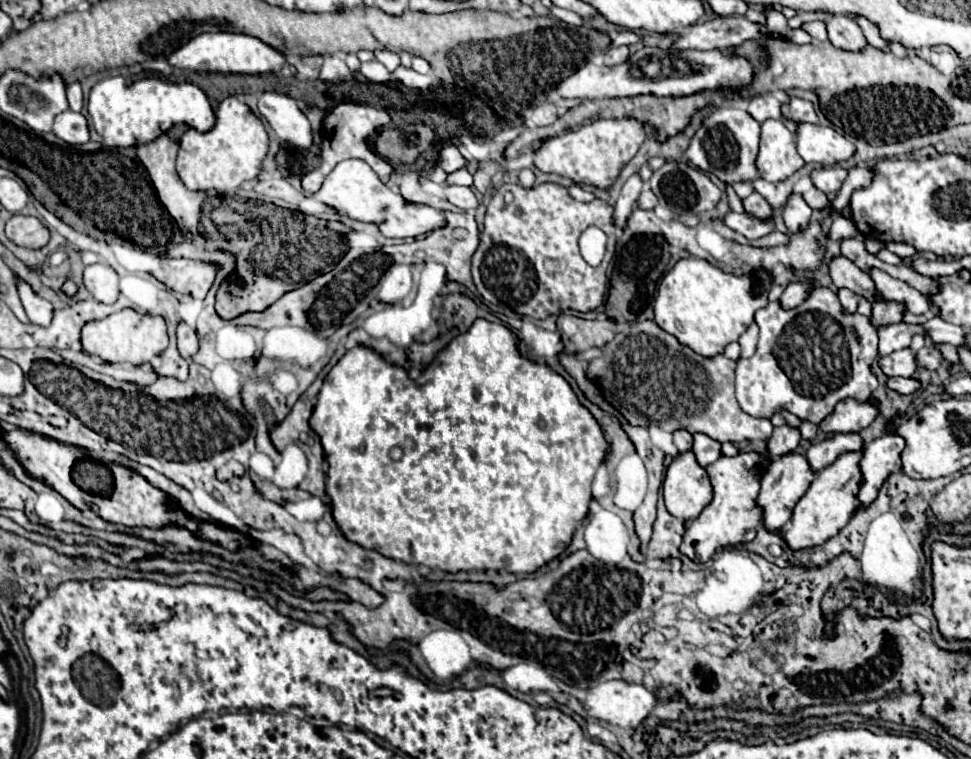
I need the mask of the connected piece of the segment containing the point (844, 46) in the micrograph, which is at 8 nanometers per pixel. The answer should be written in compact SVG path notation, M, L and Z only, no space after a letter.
M833 14L833 16L829 16L825 20L825 26L827 26L829 42L835 48L841 48L841 50L861 50L867 44L861 28L849 16Z

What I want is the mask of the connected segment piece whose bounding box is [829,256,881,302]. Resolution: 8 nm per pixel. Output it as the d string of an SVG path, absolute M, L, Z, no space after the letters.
M843 256L831 258L829 274L831 274L831 280L837 288L849 288L855 294L865 296L871 302L881 300L881 296L877 294L875 284L871 282L871 278L863 270L859 270L849 258L843 258Z

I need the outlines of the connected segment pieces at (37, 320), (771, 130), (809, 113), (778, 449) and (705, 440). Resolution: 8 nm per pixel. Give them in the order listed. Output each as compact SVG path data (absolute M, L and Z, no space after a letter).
M15 276L15 284L17 284L21 304L23 304L25 312L27 312L27 316L29 316L29 320L33 324L39 324L39 326L49 326L51 316L53 316L51 302L45 300L45 298L41 298L41 296L37 296L23 278Z
M765 120L761 124L761 142L755 164L759 176L769 182L785 180L805 164L795 150L795 136L781 120Z
M793 98L787 106L783 106L783 116L791 118L795 122L811 122L811 124L819 122L813 104L809 100L801 100L801 98Z
M783 424L783 426L775 428L773 436L769 438L767 454L769 454L771 458L775 458L775 456L783 456L783 454L789 454L789 452L793 452L793 450L799 446L799 440L801 440L799 428Z
M695 434L693 440L695 440L693 452L695 452L701 466L709 466L721 456L721 444L715 442L713 438L709 438L707 434Z

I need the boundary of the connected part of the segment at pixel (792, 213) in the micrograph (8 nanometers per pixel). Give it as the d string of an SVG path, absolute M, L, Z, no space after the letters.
M791 192L791 196L787 198L785 210L783 210L783 220L789 232L797 232L801 228L807 226L807 222L811 220L813 210L809 208L809 204L803 200L803 196L799 192Z

